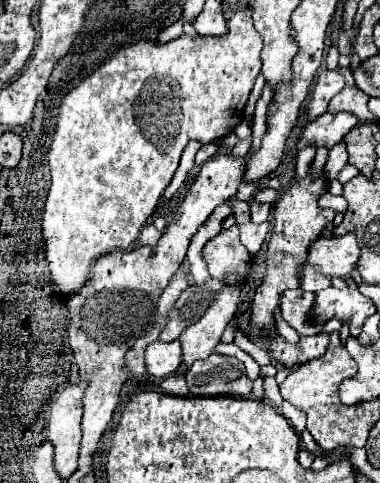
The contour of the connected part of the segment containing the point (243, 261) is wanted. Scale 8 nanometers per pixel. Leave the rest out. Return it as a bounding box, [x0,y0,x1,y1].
[203,225,253,283]

